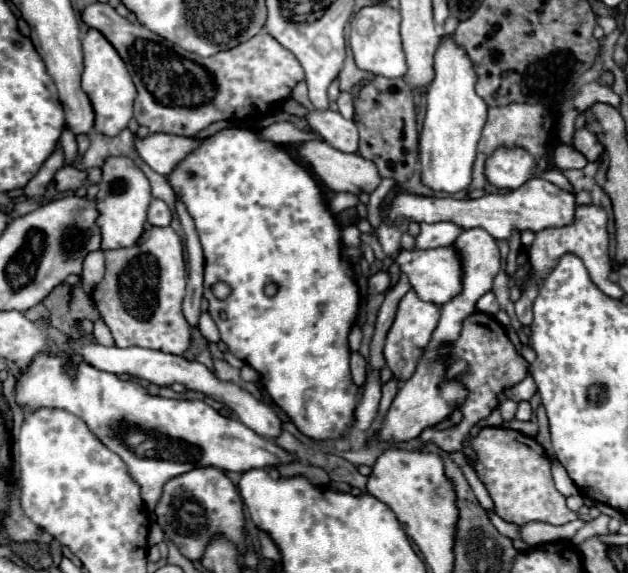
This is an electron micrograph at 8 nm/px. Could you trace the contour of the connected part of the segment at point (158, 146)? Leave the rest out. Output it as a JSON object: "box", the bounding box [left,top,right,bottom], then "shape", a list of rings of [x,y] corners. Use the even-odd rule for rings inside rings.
{"box":[133,133,197,175],"shape":[[[149,133],[145,137],[133,135],[133,147],[137,155],[157,173],[167,175],[173,171],[175,163],[179,163],[193,147],[197,139],[165,135],[165,133]]]}

